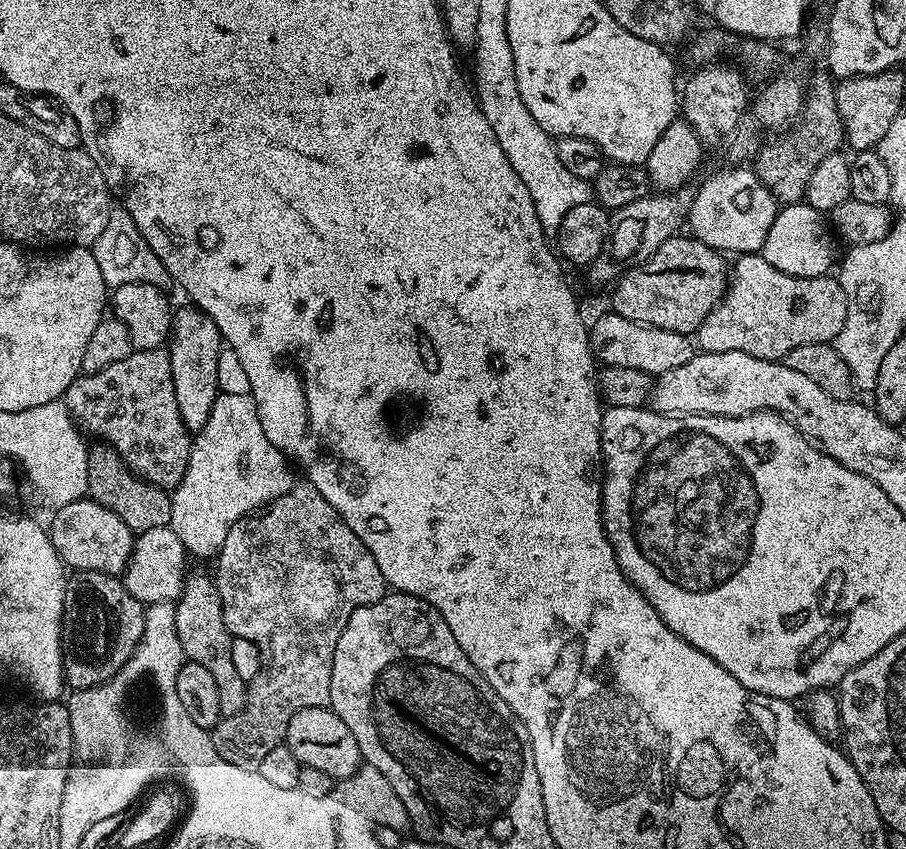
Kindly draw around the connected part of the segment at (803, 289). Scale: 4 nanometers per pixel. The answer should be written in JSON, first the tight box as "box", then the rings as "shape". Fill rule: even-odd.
{"box":[694,254,848,361],"shape":[[[740,254],[735,260],[727,292],[694,333],[699,351],[742,350],[742,354],[754,354],[754,358],[783,361],[794,346],[835,341],[846,322],[848,305],[835,275],[794,278],[774,270],[762,254]]]}

